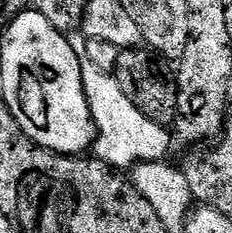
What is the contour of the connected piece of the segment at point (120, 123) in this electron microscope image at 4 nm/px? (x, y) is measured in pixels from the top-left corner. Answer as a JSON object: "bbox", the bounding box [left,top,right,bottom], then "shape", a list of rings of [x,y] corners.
{"bbox":[67,33,173,172],"shape":[[[68,33],[67,39],[73,52],[77,52],[77,60],[81,64],[83,91],[91,109],[91,121],[95,123],[94,157],[119,172],[134,168],[140,162],[164,161],[171,146],[173,147],[168,127],[158,126],[156,122],[149,120],[149,116],[145,116],[145,112],[141,112],[141,108],[137,108],[137,104],[133,104],[133,100],[129,100],[125,92],[121,92],[121,84],[117,84],[114,73],[97,68],[97,64],[89,60],[85,52],[87,39],[82,33]]]}

